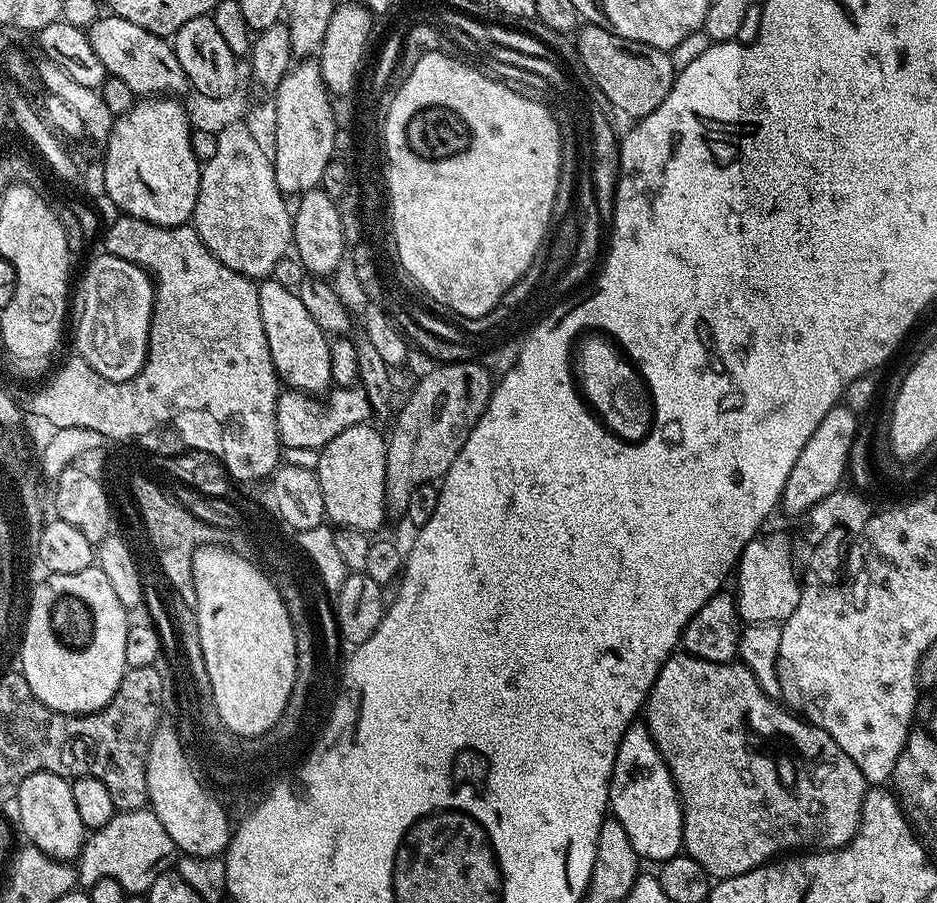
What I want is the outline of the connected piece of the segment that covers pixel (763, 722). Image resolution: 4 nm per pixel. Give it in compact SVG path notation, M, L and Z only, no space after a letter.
M677 650L669 656L667 662L660 667L658 678L654 682L651 692L648 693L646 701L648 733L656 747L657 754L664 760L668 773L672 775L676 795L679 797L680 807L684 812L682 848L698 864L701 873L707 874L709 877L723 878L746 874L750 870L769 863L773 858L791 853L793 850L842 848L855 836L856 827L860 824L860 806L864 801L866 791L866 781L862 770L858 770L858 766L842 750L842 746L838 746L838 742L834 742L834 738L830 738L830 734L826 734L826 730L801 718L796 712L785 707L783 703L775 704L772 700L775 699L764 691L758 678L745 664L706 661L685 650Z

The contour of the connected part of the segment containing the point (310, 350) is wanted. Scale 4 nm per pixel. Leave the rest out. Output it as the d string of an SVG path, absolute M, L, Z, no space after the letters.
M268 278L258 287L258 306L262 310L262 326L266 330L266 342L270 342L270 354L276 374L285 385L301 388L301 393L323 393L333 383L326 333L310 318L299 295L292 292L276 278Z

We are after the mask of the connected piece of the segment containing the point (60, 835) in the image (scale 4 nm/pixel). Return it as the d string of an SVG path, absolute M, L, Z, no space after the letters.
M53 772L30 774L16 790L15 807L20 807L20 828L28 835L31 847L59 862L72 862L80 855L86 839L82 818L78 818L78 806L74 806L72 785L64 776Z

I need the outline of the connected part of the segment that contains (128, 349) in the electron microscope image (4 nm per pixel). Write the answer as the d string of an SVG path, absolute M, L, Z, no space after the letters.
M105 252L98 254L85 268L76 292L81 306L76 326L77 355L108 381L132 380L148 352L154 284L147 271L136 264Z

